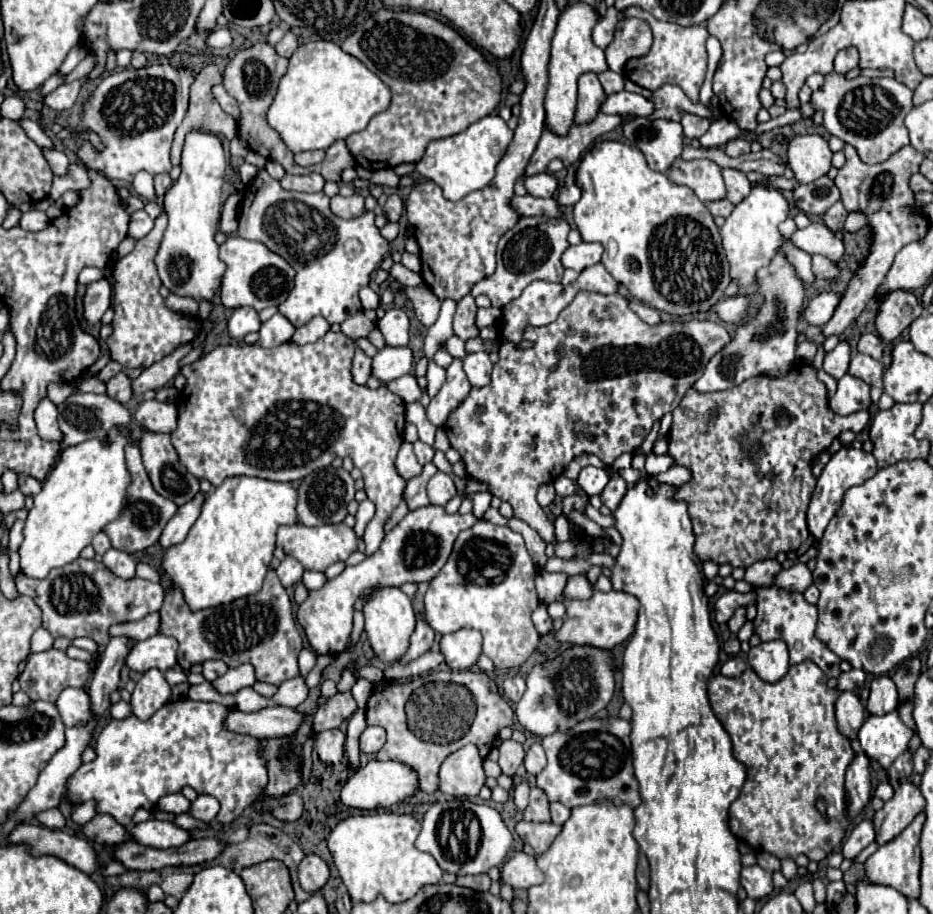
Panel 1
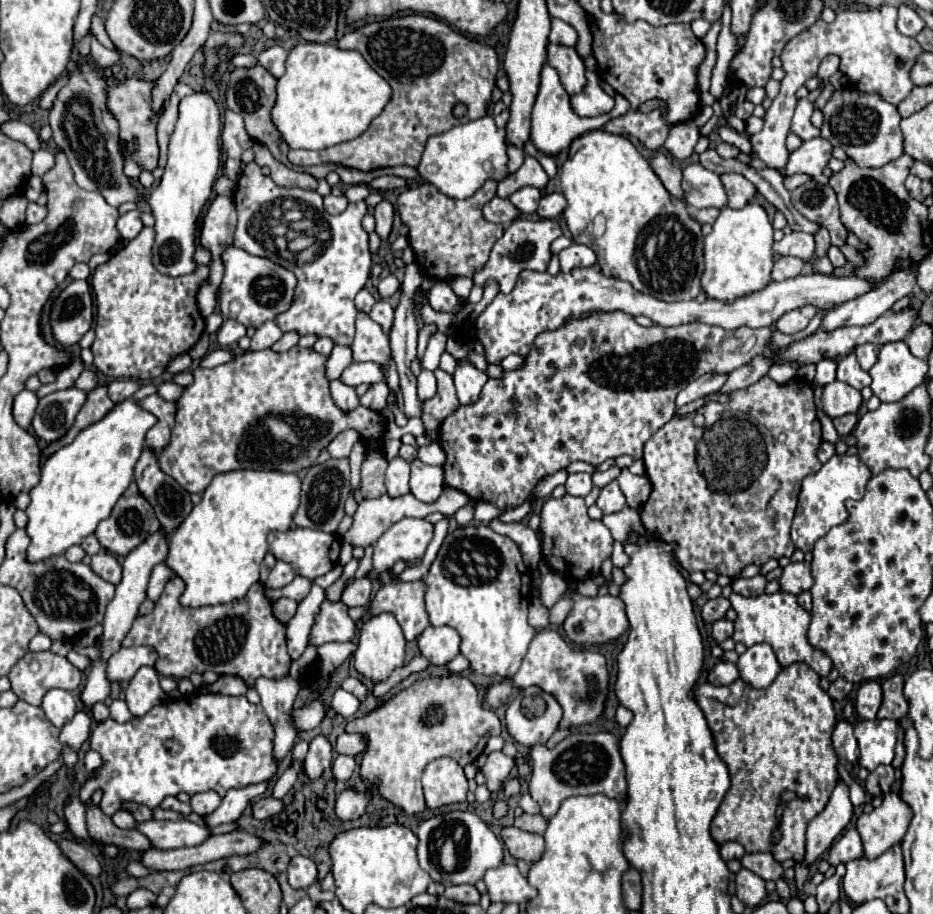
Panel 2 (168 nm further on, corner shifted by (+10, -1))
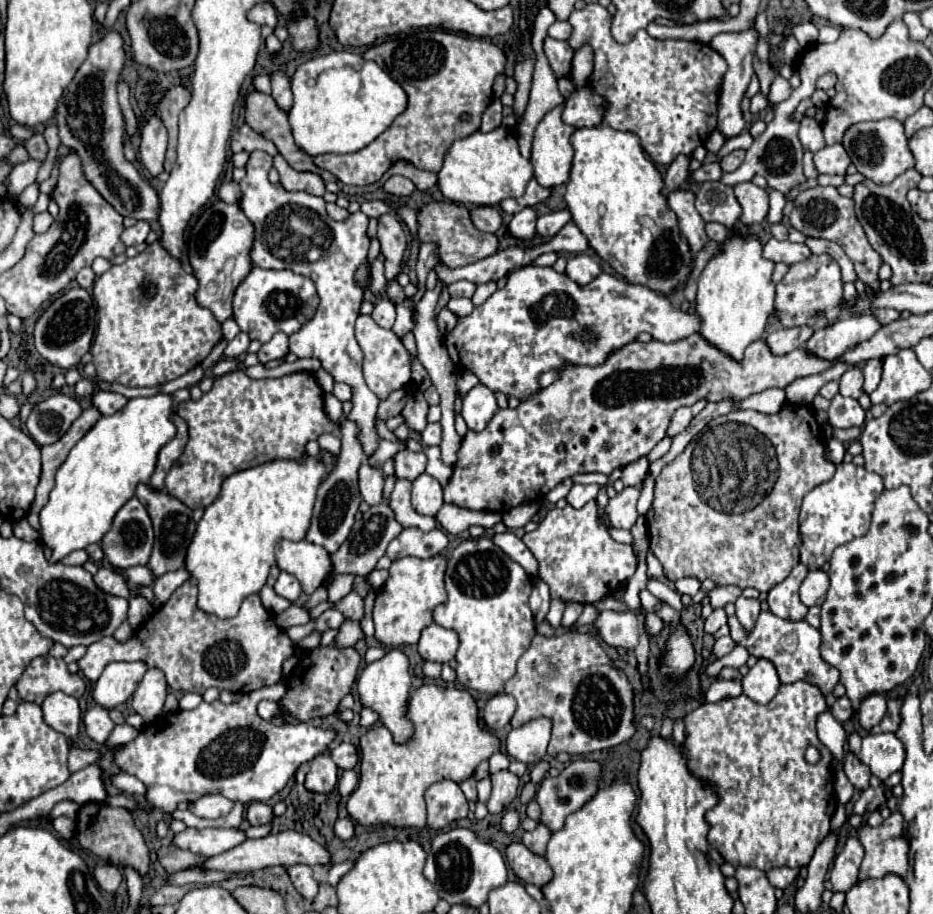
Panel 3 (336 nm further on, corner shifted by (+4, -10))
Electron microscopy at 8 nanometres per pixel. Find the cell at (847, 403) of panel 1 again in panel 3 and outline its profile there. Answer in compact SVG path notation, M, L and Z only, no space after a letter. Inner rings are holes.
M837 393L837 395L831 399L829 423L831 423L833 427L839 427L839 429L861 427L861 425L865 423L863 407L859 405L857 399L853 399L853 397L843 397L843 395Z

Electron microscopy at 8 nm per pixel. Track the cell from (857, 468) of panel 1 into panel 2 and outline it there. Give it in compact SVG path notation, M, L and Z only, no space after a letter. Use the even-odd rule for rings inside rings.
M835 454L823 468L803 480L803 488L799 494L799 504L795 510L793 526L791 526L791 540L795 548L803 552L811 552L813 544L825 536L833 526L847 522L849 512L845 508L845 500L861 500L865 494L865 486L871 478L869 468L859 456L849 454Z

